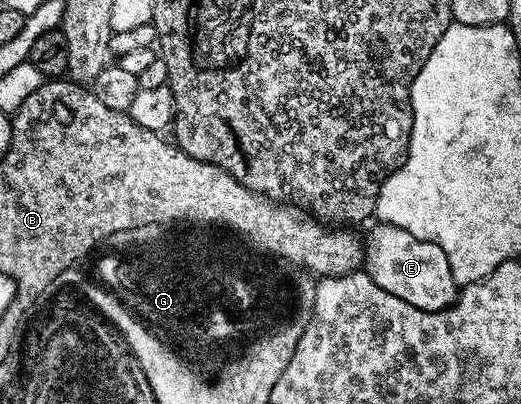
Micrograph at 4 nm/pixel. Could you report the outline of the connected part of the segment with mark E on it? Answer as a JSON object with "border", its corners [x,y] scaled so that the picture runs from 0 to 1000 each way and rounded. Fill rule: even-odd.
{"border":[[[726,554],[720,562],[710,579],[710,599],[706,589],[706,616],[699,629],[699,668],[710,691],[729,703],[737,723],[768,733],[768,743],[791,752],[791,762],[821,772],[860,765],[877,738],[883,710],[871,696],[860,634],[852,634],[852,614],[835,599],[806,594],[766,559]]]}

